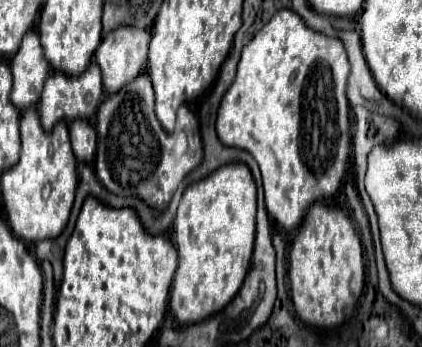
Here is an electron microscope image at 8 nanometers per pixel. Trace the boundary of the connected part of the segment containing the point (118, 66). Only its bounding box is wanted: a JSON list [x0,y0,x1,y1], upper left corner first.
[95,27,149,93]

